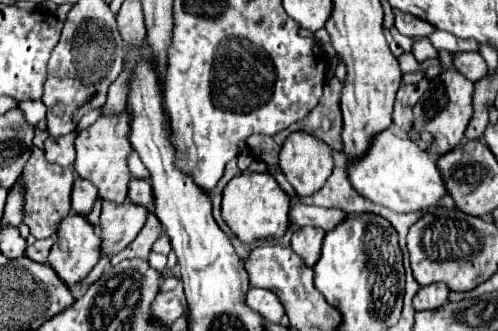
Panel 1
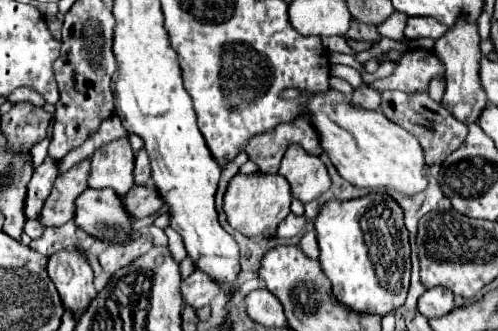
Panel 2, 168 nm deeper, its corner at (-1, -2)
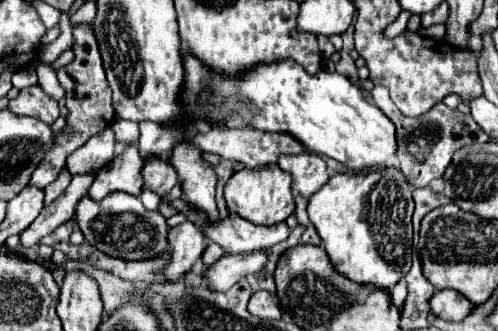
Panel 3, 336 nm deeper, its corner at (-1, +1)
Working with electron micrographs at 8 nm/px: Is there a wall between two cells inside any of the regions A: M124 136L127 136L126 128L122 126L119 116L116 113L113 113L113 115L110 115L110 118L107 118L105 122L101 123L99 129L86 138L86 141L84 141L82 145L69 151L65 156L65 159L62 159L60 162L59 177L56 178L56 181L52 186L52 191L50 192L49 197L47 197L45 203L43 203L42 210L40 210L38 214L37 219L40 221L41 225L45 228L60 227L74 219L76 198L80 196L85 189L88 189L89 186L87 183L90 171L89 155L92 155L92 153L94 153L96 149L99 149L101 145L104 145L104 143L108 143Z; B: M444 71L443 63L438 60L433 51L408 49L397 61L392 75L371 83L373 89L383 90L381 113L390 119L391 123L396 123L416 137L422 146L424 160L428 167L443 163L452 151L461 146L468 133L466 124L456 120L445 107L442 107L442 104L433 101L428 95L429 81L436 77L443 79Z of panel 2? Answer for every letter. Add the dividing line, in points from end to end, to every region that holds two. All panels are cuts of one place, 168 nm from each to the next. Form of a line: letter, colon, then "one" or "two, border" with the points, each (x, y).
A: two, border (87, 157), (79, 160), (59, 174)
B: two, border (383, 90), (399, 89), (406, 92), (422, 90), (426, 92)

